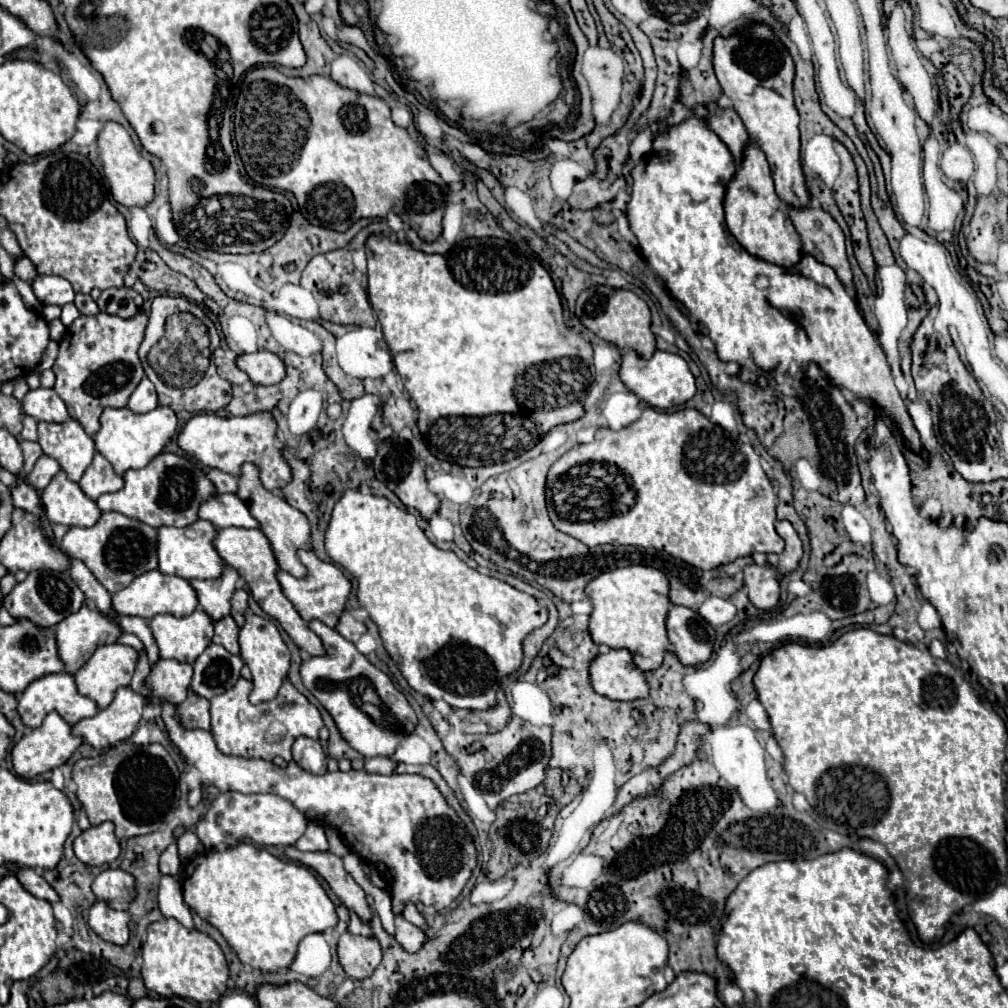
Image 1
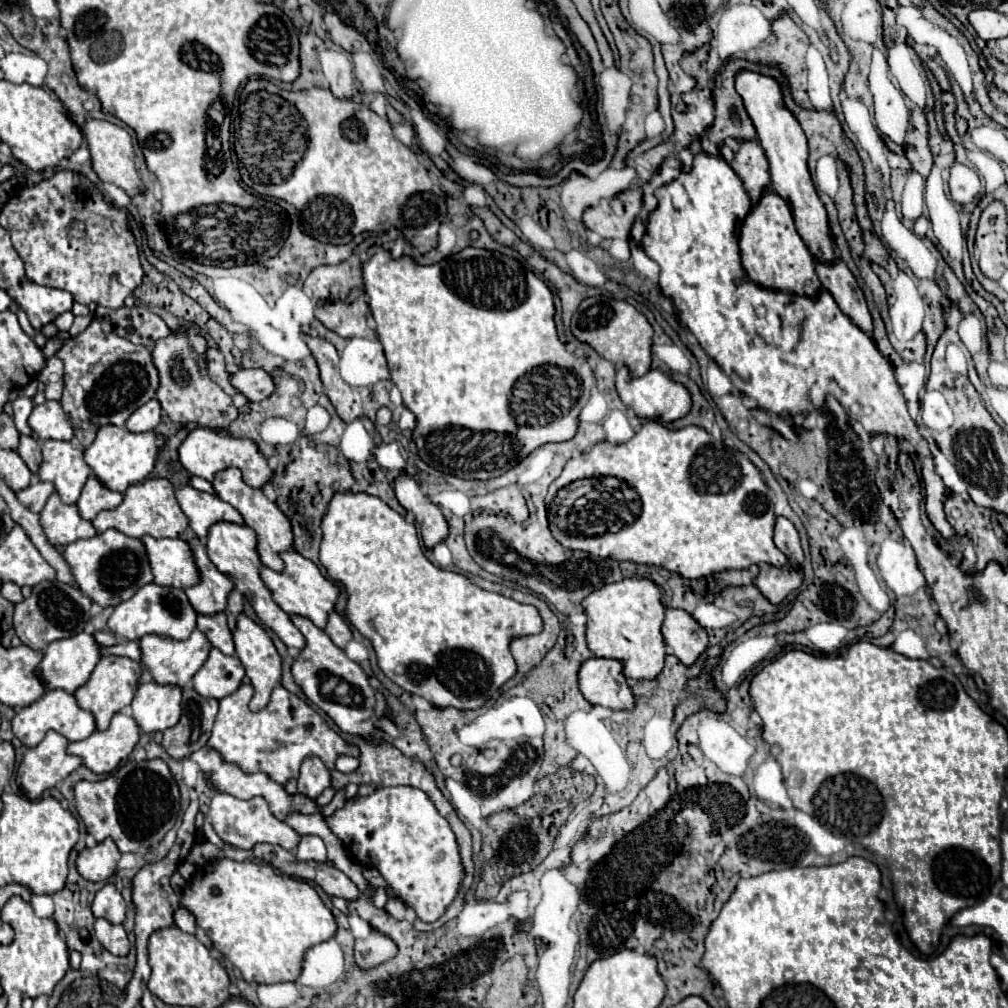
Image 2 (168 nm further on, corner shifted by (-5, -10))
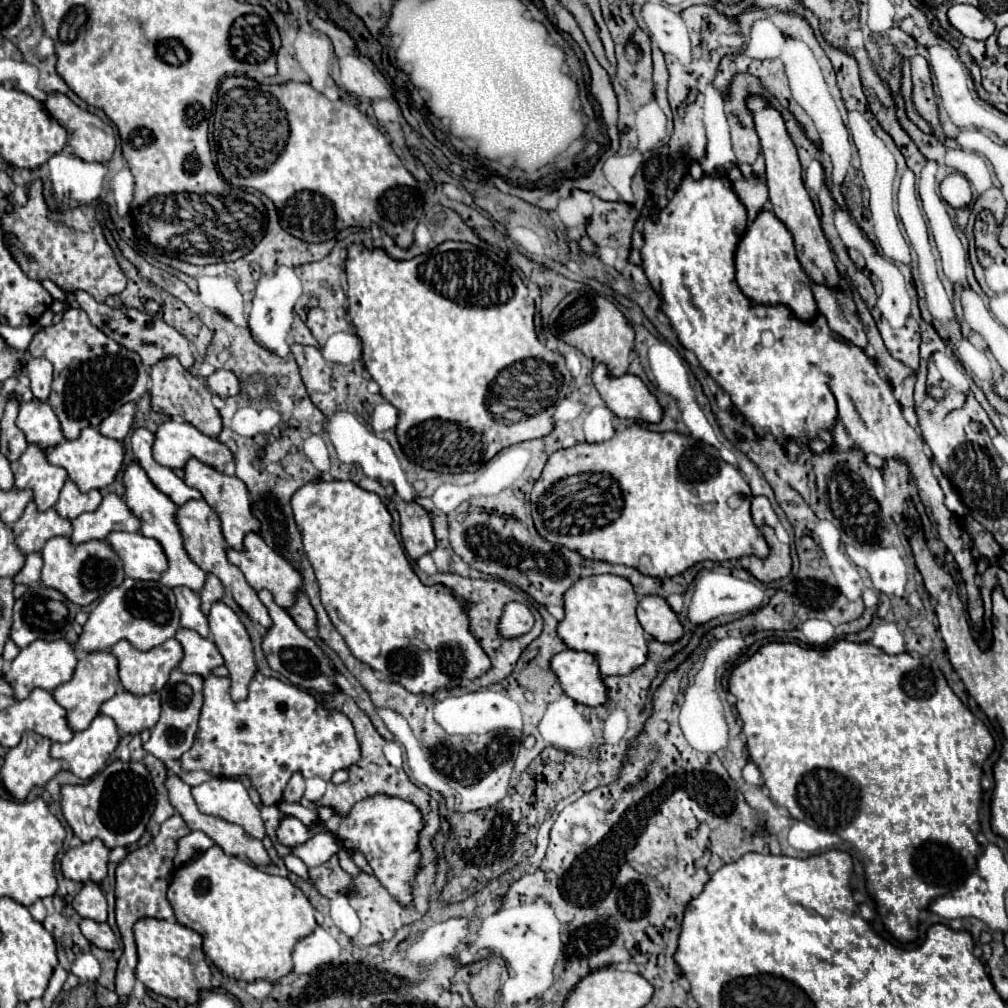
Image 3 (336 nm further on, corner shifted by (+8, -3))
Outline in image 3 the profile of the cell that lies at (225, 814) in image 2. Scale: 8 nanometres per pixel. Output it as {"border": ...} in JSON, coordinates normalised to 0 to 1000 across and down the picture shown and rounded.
{"border":[[[208,773],[190,781],[190,791],[200,807],[214,809],[226,816],[238,818],[246,828],[262,832],[262,814],[258,803],[250,797],[246,783],[232,773]]]}

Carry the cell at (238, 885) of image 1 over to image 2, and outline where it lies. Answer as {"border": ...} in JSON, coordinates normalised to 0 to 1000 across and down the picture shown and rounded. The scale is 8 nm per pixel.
{"border":[[[221,851],[195,861],[182,881],[180,897],[191,905],[195,917],[207,925],[211,938],[239,962],[245,974],[293,974],[305,940],[332,929],[328,903],[303,873],[277,867],[263,855],[233,855]]]}

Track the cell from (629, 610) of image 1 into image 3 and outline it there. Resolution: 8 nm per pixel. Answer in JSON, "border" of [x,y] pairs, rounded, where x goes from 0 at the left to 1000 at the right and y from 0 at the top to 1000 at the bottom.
{"border":[[[587,570],[571,576],[562,588],[560,588],[560,614],[554,618],[554,632],[571,646],[581,646],[587,648],[593,658],[595,658],[595,670],[621,670],[623,666],[629,666],[631,662],[639,660],[643,654],[643,644],[641,644],[641,630],[639,624],[635,622],[631,614],[631,602],[633,594],[631,588],[627,586],[627,580],[623,574],[613,572],[613,570]]]}

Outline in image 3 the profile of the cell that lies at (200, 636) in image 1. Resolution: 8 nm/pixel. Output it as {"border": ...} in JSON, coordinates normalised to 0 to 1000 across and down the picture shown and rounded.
{"border":[[[167,634],[165,638],[149,646],[137,646],[127,636],[119,636],[111,642],[111,650],[117,654],[117,670],[123,684],[131,689],[149,689],[149,688],[159,686],[165,680],[169,666],[179,658],[183,648],[181,648],[179,638],[175,638],[175,634]]]}

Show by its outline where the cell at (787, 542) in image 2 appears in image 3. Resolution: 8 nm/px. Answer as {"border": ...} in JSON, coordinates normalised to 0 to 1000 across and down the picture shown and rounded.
{"border":[[[752,491],[752,493],[746,495],[744,509],[746,509],[746,515],[748,515],[750,523],[756,523],[756,521],[770,523],[770,521],[772,521],[772,513],[770,513],[770,509],[766,507],[764,497],[762,497],[760,493],[756,493],[756,491]]]}

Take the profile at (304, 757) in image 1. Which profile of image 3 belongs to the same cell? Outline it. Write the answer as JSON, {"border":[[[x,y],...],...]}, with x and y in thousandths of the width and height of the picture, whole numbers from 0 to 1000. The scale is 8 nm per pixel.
{"border":[[[290,769],[286,775],[286,781],[282,783],[282,795],[284,797],[296,797],[302,789],[302,773],[300,769]]]}

